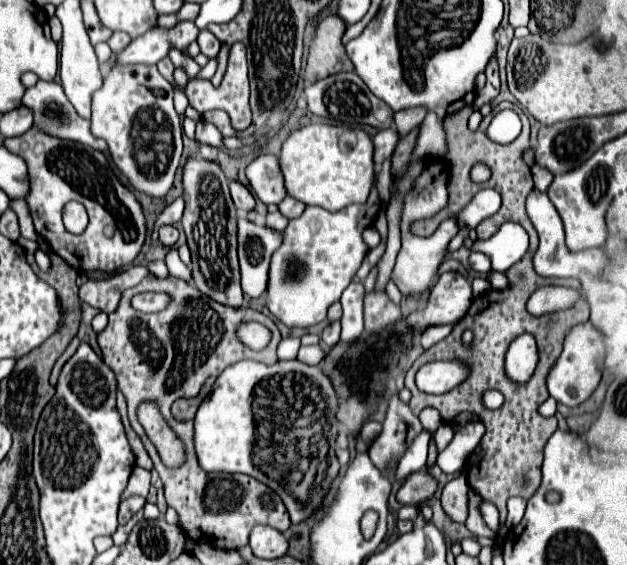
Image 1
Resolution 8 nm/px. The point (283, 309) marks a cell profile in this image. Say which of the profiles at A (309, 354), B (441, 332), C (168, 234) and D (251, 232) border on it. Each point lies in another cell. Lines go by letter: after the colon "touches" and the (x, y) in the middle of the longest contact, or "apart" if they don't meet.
A: apart
B: apart
C: apart
D: touches (270, 261)

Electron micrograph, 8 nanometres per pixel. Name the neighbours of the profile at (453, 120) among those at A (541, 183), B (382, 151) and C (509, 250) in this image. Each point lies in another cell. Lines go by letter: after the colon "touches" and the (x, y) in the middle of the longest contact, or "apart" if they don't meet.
A: touches (532, 177)
B: apart
C: touches (523, 229)

